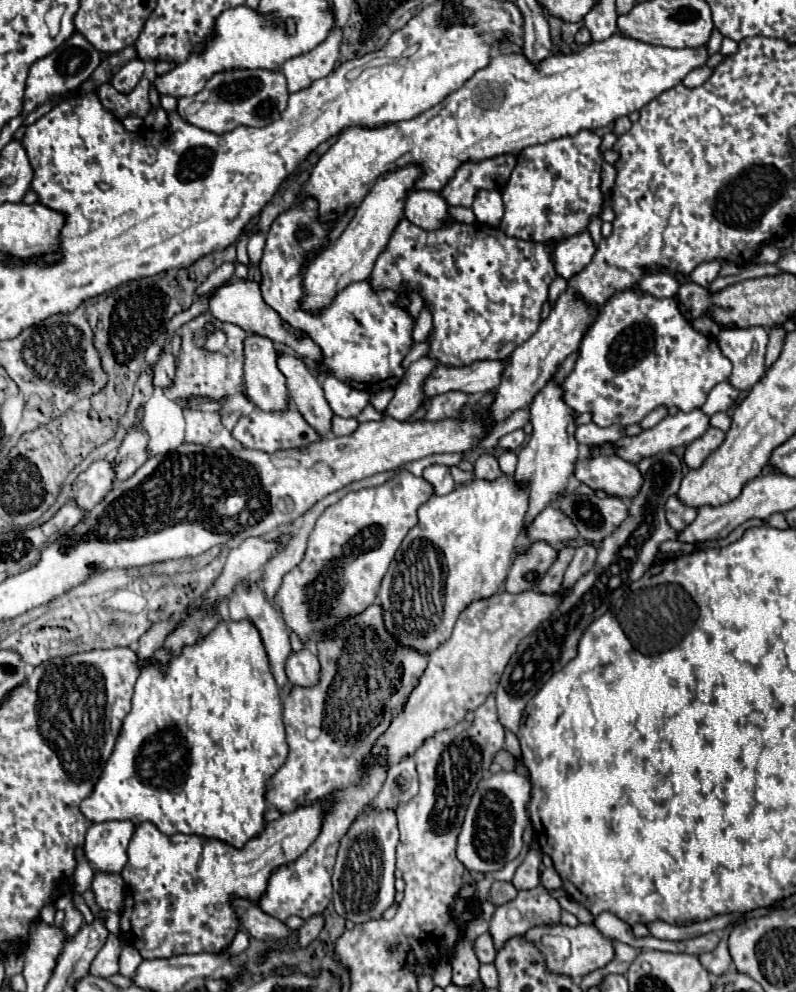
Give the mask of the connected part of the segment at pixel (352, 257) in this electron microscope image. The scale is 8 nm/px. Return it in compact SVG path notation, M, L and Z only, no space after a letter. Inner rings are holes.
M408 165L404 169L390 171L388 175L378 179L374 189L370 189L370 193L366 195L362 205L356 209L356 215L352 217L352 221L348 223L344 233L332 245L322 249L318 253L318 257L314 257L314 261L310 261L310 265L302 277L302 291L304 291L302 299L300 299L302 311L320 313L334 301L334 297L344 287L348 287L350 283L366 281L370 277L370 271L374 267L378 253L386 247L390 233L398 225L398 221L404 217L406 193L412 189L412 183L416 181L418 175L420 175L420 167Z

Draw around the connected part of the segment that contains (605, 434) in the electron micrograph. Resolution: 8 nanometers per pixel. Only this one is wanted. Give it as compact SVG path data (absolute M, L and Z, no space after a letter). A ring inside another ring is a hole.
M588 423L588 425L578 425L574 431L574 437L580 445L600 445L608 441L616 441L622 437L622 427L612 425L610 429L598 429L598 425Z

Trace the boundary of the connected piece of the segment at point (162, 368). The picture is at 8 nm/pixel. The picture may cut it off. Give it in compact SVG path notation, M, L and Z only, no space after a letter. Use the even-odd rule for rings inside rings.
M164 347L160 359L158 359L156 365L154 365L154 377L152 377L154 387L160 387L160 389L172 387L174 371L176 371L176 367L174 367L174 357L172 357L172 353L168 351L168 347Z

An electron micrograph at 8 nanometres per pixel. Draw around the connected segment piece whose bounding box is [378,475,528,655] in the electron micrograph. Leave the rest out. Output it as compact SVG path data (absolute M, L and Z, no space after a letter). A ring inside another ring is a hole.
M502 475L498 481L474 479L470 485L458 485L444 497L432 495L418 509L418 525L410 529L410 533L402 541L386 577L382 579L378 593L378 603L384 609L384 627L398 645L414 649L422 655L430 655L450 639L454 621L470 603L488 599L502 589L512 565L512 551L516 537L522 531L526 509L526 487L516 489L506 479L506 475Z

